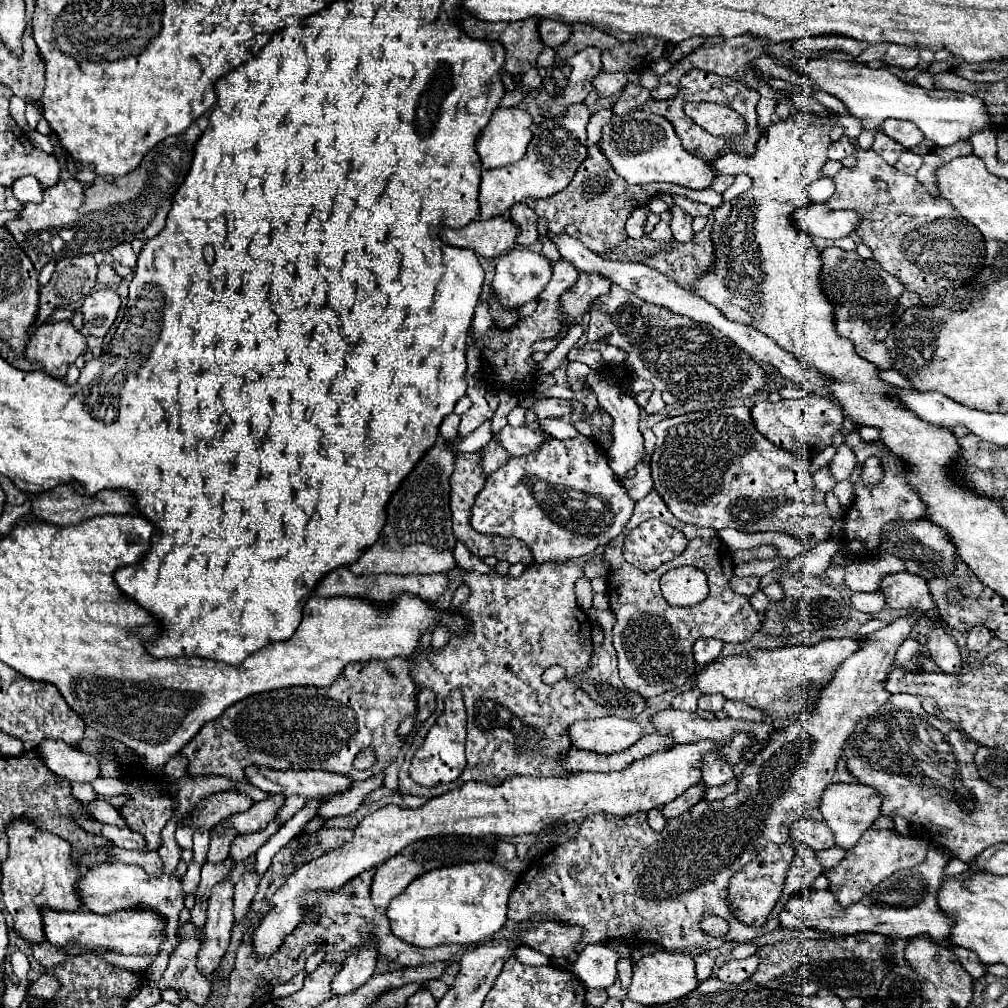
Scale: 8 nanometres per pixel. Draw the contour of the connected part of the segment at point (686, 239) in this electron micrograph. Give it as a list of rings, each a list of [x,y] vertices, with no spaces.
[[[670,207],[670,213],[672,213],[672,235],[678,243],[692,243],[694,241],[694,231],[692,231],[692,217],[682,211],[680,207]]]

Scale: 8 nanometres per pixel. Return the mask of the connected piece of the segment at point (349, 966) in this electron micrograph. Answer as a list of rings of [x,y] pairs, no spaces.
[[[362,945],[358,947],[358,953],[352,953],[344,961],[344,969],[334,977],[332,981],[332,997],[344,997],[360,989],[372,975],[376,967],[376,947],[374,945]]]

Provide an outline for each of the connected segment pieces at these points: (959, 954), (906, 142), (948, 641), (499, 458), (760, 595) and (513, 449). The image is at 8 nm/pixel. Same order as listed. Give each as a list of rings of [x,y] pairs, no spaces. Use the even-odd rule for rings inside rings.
[[[950,945],[950,949],[954,951],[954,955],[956,955],[956,959],[962,963],[962,967],[976,979],[976,977],[982,977],[984,973],[986,973],[986,967],[980,963],[980,959],[972,953],[972,951],[968,951],[968,949],[964,949],[964,947],[958,947],[958,945]]]
[[[888,119],[888,121],[884,121],[882,131],[884,131],[888,137],[892,137],[894,141],[898,141],[898,143],[900,143],[902,147],[906,147],[906,149],[916,147],[916,145],[924,139],[924,135],[920,133],[920,129],[916,129],[916,127],[914,127],[912,123],[908,123],[908,121]]]
[[[934,631],[934,633],[928,635],[928,645],[926,647],[930,651],[930,657],[940,667],[940,671],[944,671],[944,673],[960,673],[964,669],[958,645],[950,635],[946,635],[942,631]]]
[[[492,441],[480,449],[480,465],[482,465],[484,475],[490,475],[492,471],[496,471],[498,465],[504,465],[504,461],[508,461],[508,459],[510,457],[504,453],[504,449],[496,449],[496,445],[492,445]]]
[[[758,590],[750,598],[750,604],[758,614],[767,612],[772,600],[768,598],[761,590]]]
[[[504,427],[502,431],[492,433],[492,439],[502,445],[510,457],[518,457],[538,449],[540,441],[544,441],[546,435],[534,433],[528,427]]]

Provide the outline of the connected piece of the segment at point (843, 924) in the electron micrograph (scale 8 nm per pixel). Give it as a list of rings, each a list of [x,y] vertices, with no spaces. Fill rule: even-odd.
[[[930,845],[928,857],[912,867],[894,873],[892,877],[884,879],[868,897],[860,899],[856,905],[848,909],[836,909],[836,901],[828,891],[806,891],[802,895],[794,895],[788,899],[780,913],[780,925],[786,929],[818,929],[832,935],[854,935],[862,931],[880,933],[894,939],[908,939],[914,935],[930,935],[936,943],[948,943],[952,933],[952,917],[940,909],[938,905],[938,891],[944,877],[944,865],[952,859],[948,849],[938,849]]]

